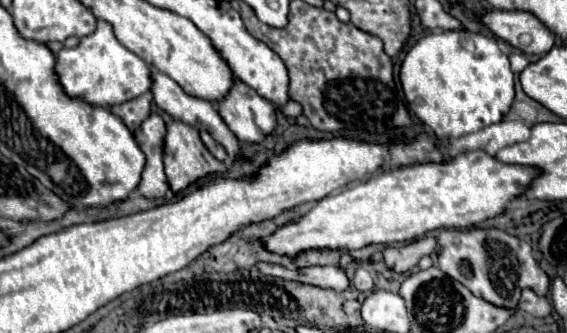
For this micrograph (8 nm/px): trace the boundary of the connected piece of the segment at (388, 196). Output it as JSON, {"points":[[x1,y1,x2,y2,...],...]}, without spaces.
{"points":[[484,150,464,152,444,164,420,164,412,168,398,168,392,172,378,174,370,180,356,182,334,196,326,196,312,204,310,210,302,212,296,220,288,220,276,228,270,236,262,238,262,246,278,256,296,258,308,250,358,250,370,244,402,244,418,236,424,236,436,228,468,228,486,218,504,212,504,206,524,192,524,184,532,180,532,168,516,168,516,164,500,164,494,156]]}

